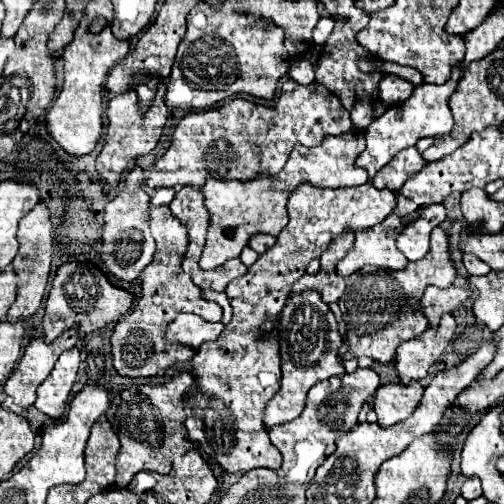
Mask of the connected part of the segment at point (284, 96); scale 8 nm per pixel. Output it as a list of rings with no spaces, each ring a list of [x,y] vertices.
[[[287,80],[281,86],[279,98],[273,106],[261,106],[253,104],[243,98],[233,98],[221,108],[215,110],[205,110],[205,112],[191,112],[187,114],[175,128],[173,140],[169,150],[153,164],[153,170],[149,174],[149,186],[151,188],[173,188],[177,184],[181,186],[193,186],[201,188],[203,180],[207,176],[215,180],[239,180],[239,182],[249,182],[259,176],[275,176],[287,162],[289,152],[293,150],[295,144],[303,144],[307,148],[319,146],[325,136],[341,136],[347,130],[351,130],[353,122],[349,118],[349,112],[343,108],[339,98],[323,88],[319,82],[313,82],[309,86],[301,86],[295,80]]]

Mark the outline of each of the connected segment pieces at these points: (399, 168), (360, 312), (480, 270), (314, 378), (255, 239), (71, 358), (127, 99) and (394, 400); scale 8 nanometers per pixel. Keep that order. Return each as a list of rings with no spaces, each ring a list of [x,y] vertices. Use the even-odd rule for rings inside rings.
[[[411,146],[411,148],[405,148],[405,150],[399,152],[385,168],[381,168],[381,170],[375,174],[373,186],[379,188],[379,190],[387,188],[387,190],[391,190],[391,192],[397,192],[397,190],[403,186],[403,182],[405,182],[409,176],[417,174],[423,166],[425,166],[425,160],[423,160],[423,156],[417,152],[417,148],[413,148],[413,146]]]
[[[433,228],[431,232],[431,252],[427,252],[427,256],[423,256],[417,262],[409,262],[407,268],[395,272],[395,270],[387,270],[387,272],[379,272],[379,268],[375,266],[363,266],[359,272],[351,274],[347,278],[347,288],[343,292],[343,296],[339,298],[339,308],[343,312],[343,322],[345,322],[345,336],[347,336],[347,344],[349,344],[349,356],[353,358],[361,358],[361,356],[369,356],[375,362],[391,362],[395,358],[395,350],[401,342],[411,340],[415,336],[419,336],[423,330],[427,330],[427,318],[417,310],[419,306],[419,296],[423,296],[425,288],[429,284],[445,284],[451,286],[455,280],[457,272],[453,268],[451,256],[449,256],[449,242],[447,242],[447,234],[441,228]]]
[[[463,254],[463,264],[465,264],[469,274],[487,274],[487,272],[491,272],[491,268],[485,262],[481,262],[479,258],[469,256],[469,254]]]
[[[305,290],[301,294],[291,294],[277,318],[275,328],[279,332],[277,338],[279,338],[283,378],[279,394],[275,394],[265,408],[265,418],[263,418],[265,428],[273,428],[297,418],[303,412],[307,392],[311,386],[315,386],[315,382],[345,374],[345,368],[337,358],[337,350],[341,348],[343,340],[337,330],[335,316],[321,300],[311,302],[311,296],[313,296],[311,290]]]
[[[257,234],[257,236],[251,236],[249,238],[249,248],[253,248],[257,254],[263,254],[263,252],[267,252],[273,244],[275,244],[275,236],[271,236],[271,234]]]
[[[71,348],[59,356],[53,372],[45,378],[45,382],[37,390],[35,408],[39,412],[43,412],[53,420],[59,420],[63,416],[69,392],[75,384],[79,362],[81,360],[77,348]]]
[[[161,80],[159,82],[159,90],[157,90],[157,96],[149,108],[147,114],[139,114],[139,106],[137,106],[137,94],[131,90],[127,94],[119,94],[119,96],[113,96],[109,106],[107,106],[107,118],[109,118],[109,124],[107,124],[107,138],[105,138],[105,144],[95,160],[97,164],[97,172],[101,176],[101,180],[105,180],[107,184],[111,186],[117,186],[119,180],[121,180],[121,172],[127,168],[127,164],[139,156],[145,156],[149,154],[159,138],[161,138],[161,132],[163,132],[163,126],[167,122],[167,116],[169,116],[169,110],[163,102],[163,96],[165,96],[165,82]]]
[[[411,382],[409,386],[401,384],[381,386],[373,402],[373,410],[377,412],[377,424],[381,428],[387,428],[405,420],[417,408],[421,396],[423,396],[423,386],[419,382]]]

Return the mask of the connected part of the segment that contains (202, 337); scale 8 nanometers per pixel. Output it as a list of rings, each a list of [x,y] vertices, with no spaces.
[[[179,314],[167,328],[167,340],[175,340],[181,344],[195,344],[199,348],[203,342],[217,340],[223,332],[225,324],[207,324],[201,316]]]

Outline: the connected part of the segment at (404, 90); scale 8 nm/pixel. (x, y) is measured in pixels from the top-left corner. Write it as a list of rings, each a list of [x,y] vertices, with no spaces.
[[[383,76],[381,82],[379,82],[379,100],[389,104],[389,106],[397,106],[401,104],[407,96],[411,96],[411,84],[403,78],[397,78],[397,76]]]

